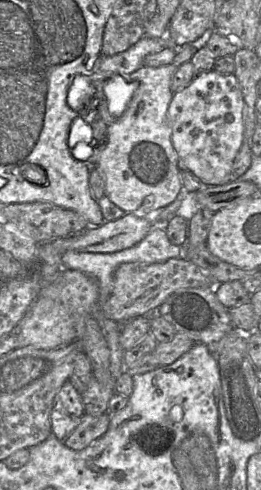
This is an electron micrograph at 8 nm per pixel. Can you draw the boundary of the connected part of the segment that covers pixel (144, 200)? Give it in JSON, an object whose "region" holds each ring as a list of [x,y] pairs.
{"region":[[[170,64],[170,65],[165,65],[165,66],[160,66],[160,67],[146,67],[146,66],[142,66],[140,69],[136,70],[135,72],[133,72],[132,74],[130,74],[129,76],[124,76],[124,77],[129,77],[129,81],[130,82],[136,82],[138,84],[138,87],[137,89],[135,90],[133,96],[132,96],[132,99],[130,101],[130,103],[128,104],[127,106],[127,109],[126,111],[124,112],[124,114],[116,119],[112,124],[110,124],[107,128],[107,140],[106,140],[106,144],[104,146],[104,148],[102,149],[99,157],[98,157],[98,161],[97,161],[97,164],[95,165],[95,168],[98,169],[98,171],[100,172],[100,174],[102,175],[103,179],[104,179],[104,182],[105,182],[105,196],[109,198],[109,200],[114,203],[117,207],[119,207],[120,209],[122,209],[125,214],[136,214],[136,215],[140,215],[140,216],[146,216],[147,214],[149,214],[150,212],[158,209],[158,208],[163,208],[163,207],[166,207],[167,205],[171,204],[175,199],[176,197],[178,196],[178,194],[180,193],[181,189],[183,188],[183,185],[182,185],[182,181],[181,181],[181,177],[180,177],[180,169],[178,167],[178,156],[177,156],[177,153],[173,147],[173,144],[172,144],[172,139],[171,139],[171,136],[172,136],[172,129],[171,127],[169,126],[168,124],[168,120],[167,120],[167,110],[168,110],[168,107],[169,107],[169,104],[172,100],[172,97],[173,97],[173,92],[171,91],[171,81],[172,81],[172,76],[173,74],[175,73],[177,67],[173,64]]]}

